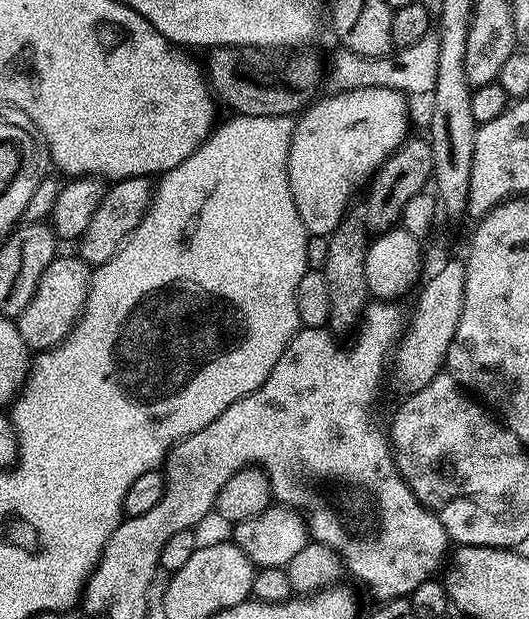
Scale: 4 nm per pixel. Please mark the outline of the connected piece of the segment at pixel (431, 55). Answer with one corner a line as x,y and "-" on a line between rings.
428,36
417,40
417,44
396,49
386,58
366,58
352,50
340,49
339,55
329,62
329,73
326,75
326,85
331,85
332,91
356,90
359,86
369,88
393,88
401,90
408,96
414,94
430,95
435,89
437,80
437,56
439,55
439,39

